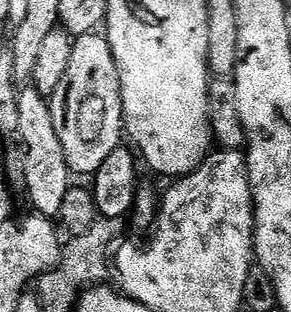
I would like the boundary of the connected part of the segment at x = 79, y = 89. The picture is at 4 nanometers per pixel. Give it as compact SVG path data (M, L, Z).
M95 32L73 39L72 64L68 72L49 99L52 120L64 144L64 156L70 165L71 175L93 176L112 156L117 146L124 142L122 121L122 85L116 60L112 56L110 41L101 33Z

